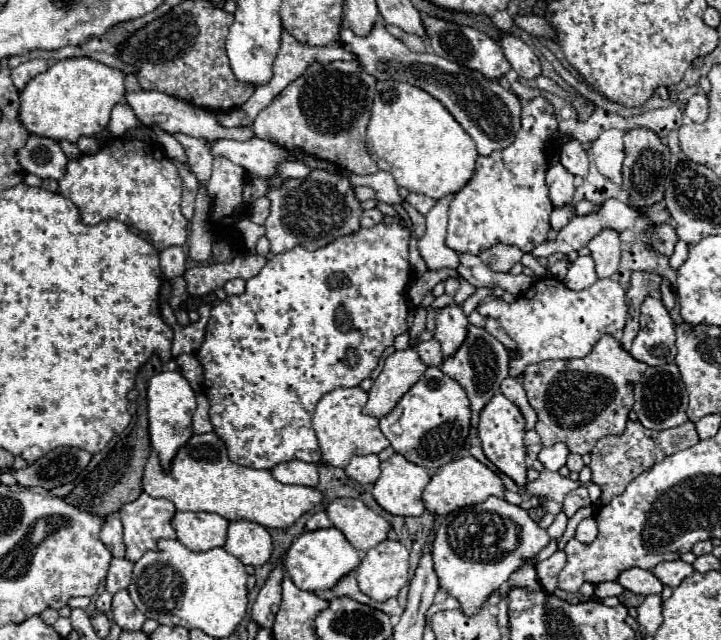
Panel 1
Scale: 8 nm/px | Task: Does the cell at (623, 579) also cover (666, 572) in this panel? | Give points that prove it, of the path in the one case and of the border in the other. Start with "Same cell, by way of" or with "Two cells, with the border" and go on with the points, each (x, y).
Two cells, with the border (652, 571), (652, 574), (665, 587)

